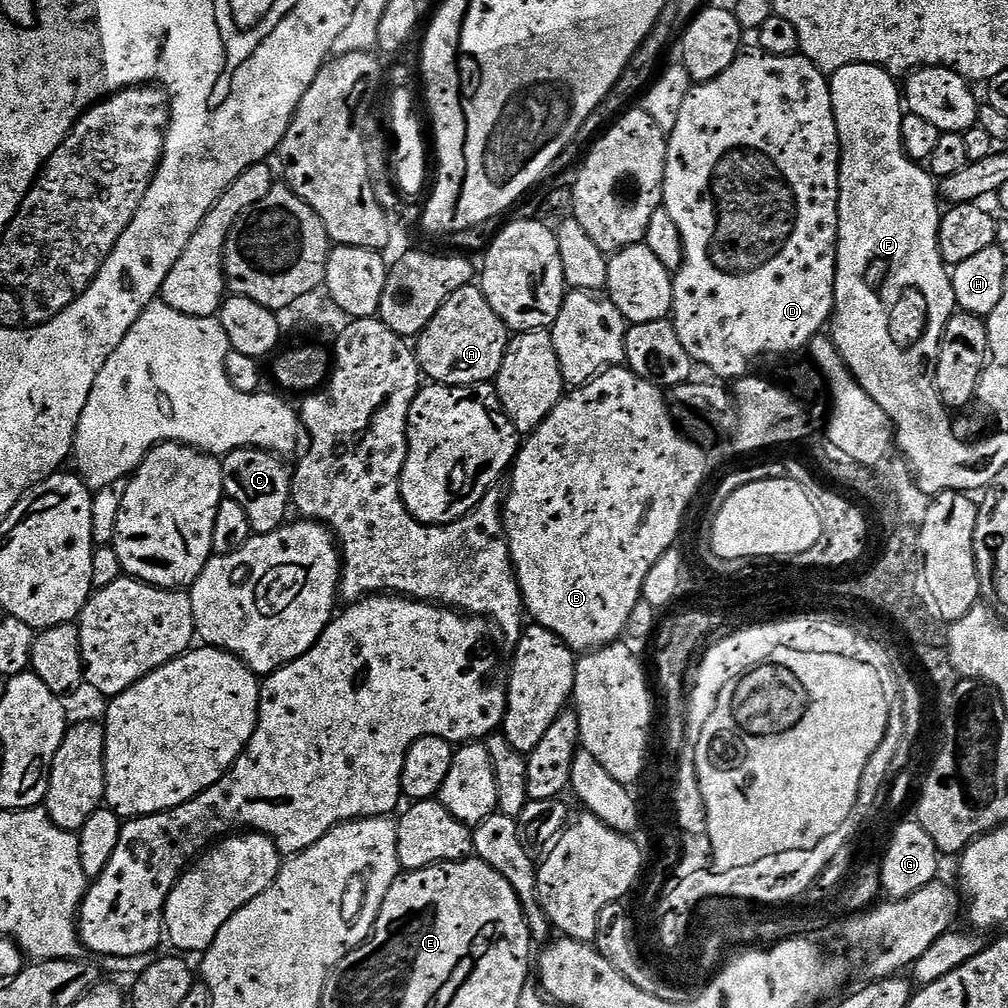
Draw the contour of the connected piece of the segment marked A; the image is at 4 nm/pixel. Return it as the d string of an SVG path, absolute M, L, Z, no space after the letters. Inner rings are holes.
M475 283L462 286L462 290L454 290L446 302L442 302L442 310L430 318L419 336L414 340L414 351L420 362L421 373L433 384L449 384L455 388L465 388L467 384L487 384L495 381L500 373L502 358L508 353L510 329L504 325L502 318L490 306L486 294Z

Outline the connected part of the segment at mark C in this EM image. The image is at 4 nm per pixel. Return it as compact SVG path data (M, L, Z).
M239 448L227 452L220 460L224 495L227 499L238 502L242 510L246 510L246 518L250 518L250 526L257 536L265 536L284 527L289 519L292 477L289 469L284 469L283 463L285 461L279 455L265 452L262 448Z

